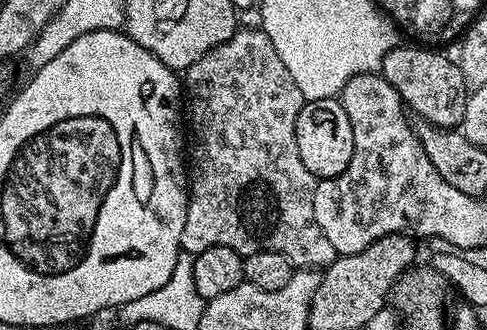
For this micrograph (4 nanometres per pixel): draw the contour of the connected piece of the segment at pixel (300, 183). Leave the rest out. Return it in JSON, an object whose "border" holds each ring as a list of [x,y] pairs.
{"border":[[[238,29],[222,45],[210,49],[194,65],[190,65],[183,76],[182,83],[186,88],[186,95],[192,98],[192,135],[196,138],[196,148],[190,155],[190,186],[188,188],[188,208],[186,209],[186,225],[182,225],[182,237],[180,246],[187,254],[195,257],[201,255],[206,249],[211,247],[232,247],[239,255],[249,255],[256,250],[273,251],[282,253],[282,257],[290,260],[293,268],[296,269],[323,269],[329,267],[336,259],[336,250],[330,241],[326,241],[326,233],[322,233],[322,225],[314,217],[314,189],[318,180],[302,165],[302,156],[298,154],[298,137],[296,136],[296,122],[298,113],[305,105],[302,89],[298,89],[294,77],[290,77],[290,72],[286,70],[286,65],[282,65],[282,57],[278,57],[278,49],[266,37],[262,29],[256,31],[244,31]]]}

